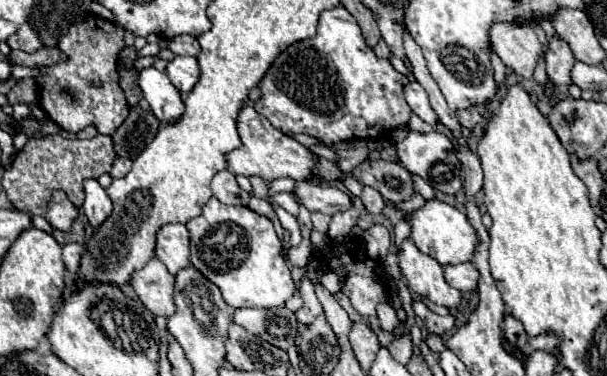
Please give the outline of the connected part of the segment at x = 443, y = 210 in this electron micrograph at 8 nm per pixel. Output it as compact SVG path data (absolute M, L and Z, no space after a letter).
M429 199L425 201L423 207L411 211L409 223L411 223L411 241L421 253L437 259L441 265L457 265L471 261L477 235L475 229L469 225L467 217L453 205L439 199Z

